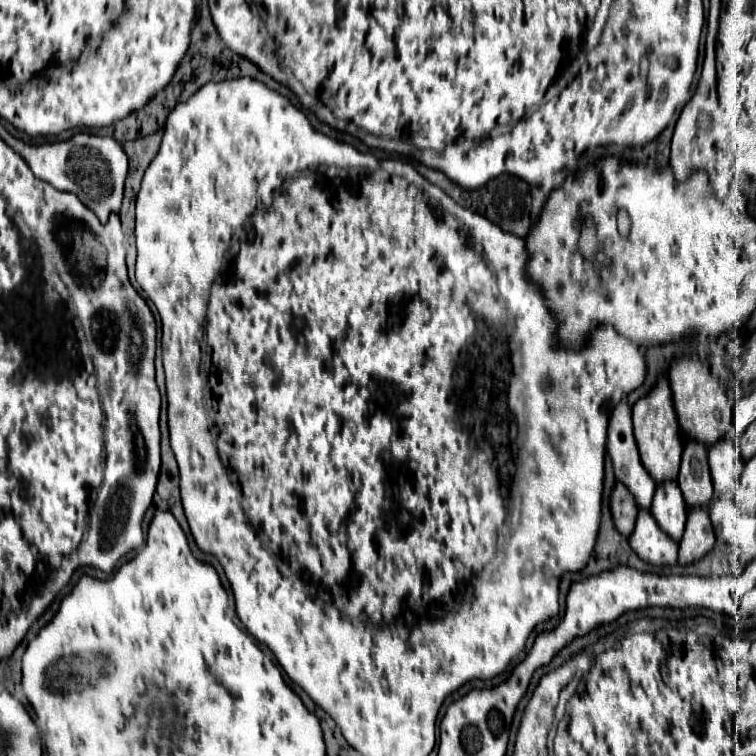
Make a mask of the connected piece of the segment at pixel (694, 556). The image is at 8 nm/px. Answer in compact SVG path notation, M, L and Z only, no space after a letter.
M694 508L688 512L688 522L684 536L678 546L678 564L686 566L686 562L698 562L702 554L708 554L716 542L710 516L706 510Z

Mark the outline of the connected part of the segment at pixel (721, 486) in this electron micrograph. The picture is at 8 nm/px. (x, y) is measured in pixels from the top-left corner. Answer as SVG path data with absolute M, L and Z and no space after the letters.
M724 438L714 446L710 446L708 464L714 484L714 496L722 496L726 490L730 490L736 484L744 468L744 462L738 454L738 442L734 442L732 438Z

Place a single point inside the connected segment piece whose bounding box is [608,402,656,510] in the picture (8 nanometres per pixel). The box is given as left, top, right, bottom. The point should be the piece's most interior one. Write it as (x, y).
(628, 469)

